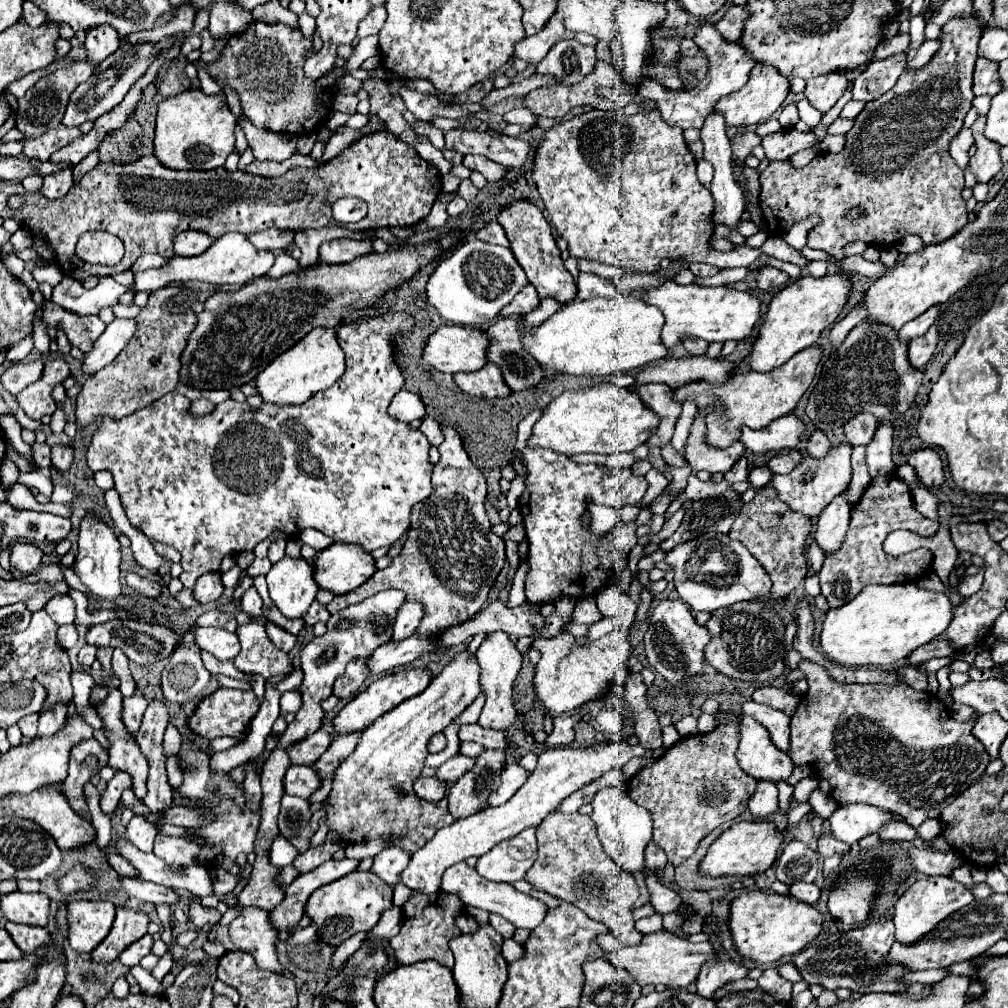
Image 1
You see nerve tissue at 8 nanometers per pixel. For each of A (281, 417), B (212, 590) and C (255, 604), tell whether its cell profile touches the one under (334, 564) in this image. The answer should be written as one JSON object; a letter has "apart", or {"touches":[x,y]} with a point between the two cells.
{"A":{"touches":[354,543]},"B":"apart","C":"apart"}

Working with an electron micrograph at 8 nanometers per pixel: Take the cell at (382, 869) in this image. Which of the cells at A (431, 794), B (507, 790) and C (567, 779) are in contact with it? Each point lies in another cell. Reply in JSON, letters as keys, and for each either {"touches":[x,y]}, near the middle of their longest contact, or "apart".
{"A":"apart","B":"apart","C":{"touches":[406,867]}}

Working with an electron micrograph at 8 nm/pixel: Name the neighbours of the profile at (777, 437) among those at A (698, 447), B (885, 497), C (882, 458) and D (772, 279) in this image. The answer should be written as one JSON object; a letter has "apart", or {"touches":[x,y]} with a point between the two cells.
{"A":{"touches":[743,445]},"B":"apart","C":"apart","D":"apart"}

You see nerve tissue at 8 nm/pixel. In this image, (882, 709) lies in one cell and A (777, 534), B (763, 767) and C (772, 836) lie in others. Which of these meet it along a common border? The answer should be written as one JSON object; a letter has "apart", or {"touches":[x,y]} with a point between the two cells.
{"A":"apart","B":{"touches":[791,759]},"C":"apart"}

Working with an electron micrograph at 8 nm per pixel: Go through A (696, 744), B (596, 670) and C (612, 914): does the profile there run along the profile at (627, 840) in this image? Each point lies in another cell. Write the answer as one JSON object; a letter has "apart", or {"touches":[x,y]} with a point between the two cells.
{"A":{"touches":[646,810]},"B":"apart","C":{"touches":[605,850]}}

